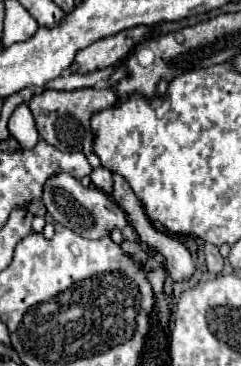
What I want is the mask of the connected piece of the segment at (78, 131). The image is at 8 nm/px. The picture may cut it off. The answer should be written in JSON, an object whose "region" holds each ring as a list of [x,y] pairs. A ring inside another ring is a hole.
{"region":[[[80,88],[72,92],[60,92],[60,90],[44,90],[42,94],[36,94],[30,100],[30,110],[36,120],[36,128],[40,136],[58,148],[60,152],[92,152],[92,132],[90,132],[90,114],[114,106],[118,100],[116,92],[112,88],[96,90],[96,88]]]}

